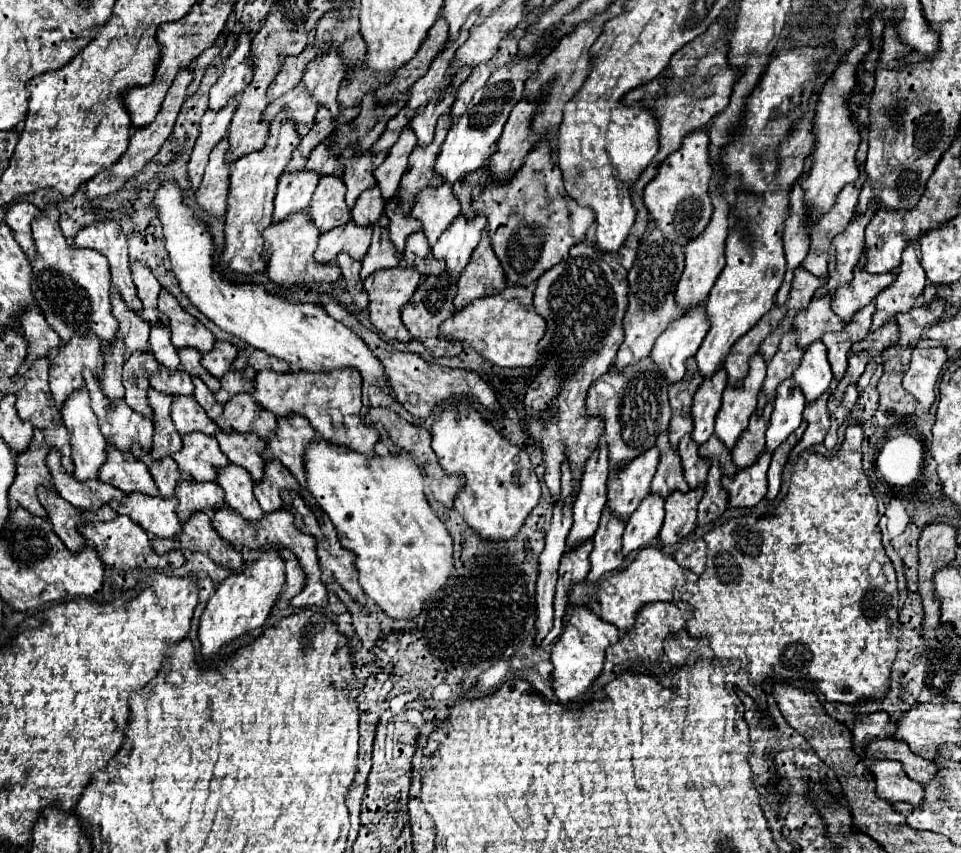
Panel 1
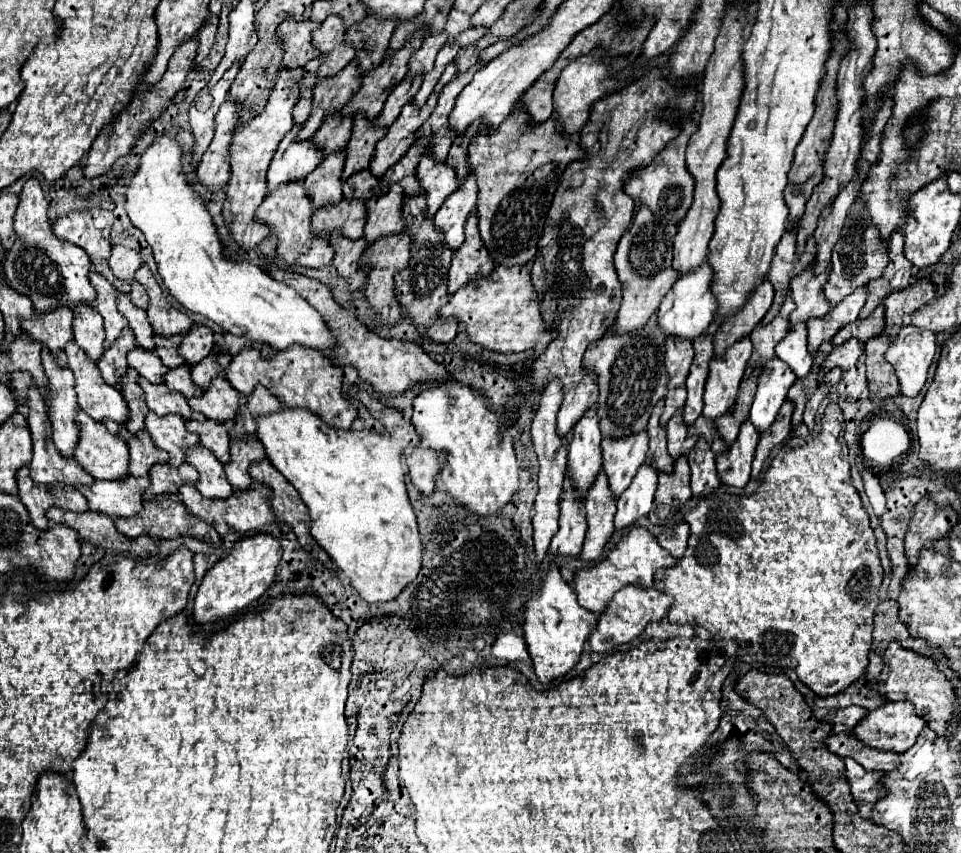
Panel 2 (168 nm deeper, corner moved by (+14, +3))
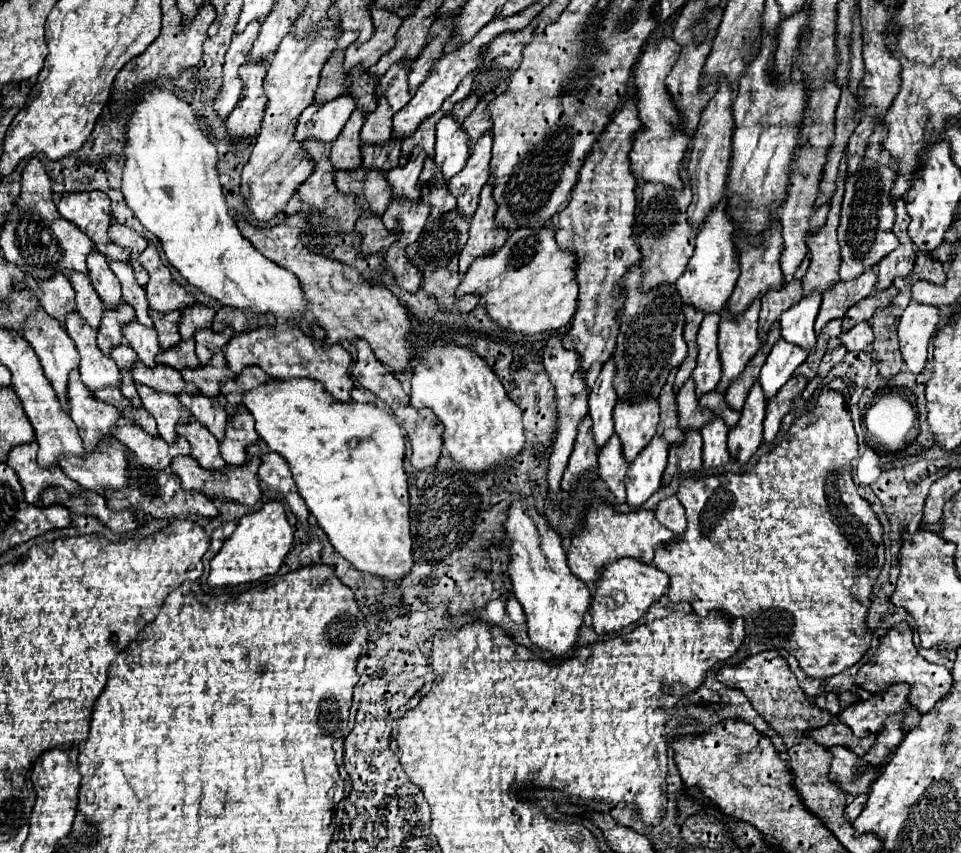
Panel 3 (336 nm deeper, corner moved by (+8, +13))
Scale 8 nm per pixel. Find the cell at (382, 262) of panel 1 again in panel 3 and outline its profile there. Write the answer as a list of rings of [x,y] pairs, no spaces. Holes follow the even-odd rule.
[[[414,149],[412,155],[408,157],[408,163],[404,167],[394,167],[392,171],[388,171],[386,179],[390,183],[392,195],[396,197],[404,197],[408,201],[418,201],[420,199],[420,187],[418,187],[418,175],[422,171],[426,153],[422,149]]]

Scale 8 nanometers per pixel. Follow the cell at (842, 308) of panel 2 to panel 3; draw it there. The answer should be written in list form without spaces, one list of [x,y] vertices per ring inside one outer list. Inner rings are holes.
[[[872,269],[864,271],[860,277],[852,281],[840,281],[832,289],[822,295],[822,305],[816,317],[816,335],[820,335],[822,327],[832,319],[842,319],[846,311],[858,301],[866,299],[876,285],[876,275]]]

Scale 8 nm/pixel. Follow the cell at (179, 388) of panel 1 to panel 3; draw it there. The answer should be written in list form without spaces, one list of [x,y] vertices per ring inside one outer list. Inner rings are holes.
[[[136,321],[130,325],[124,325],[124,337],[128,345],[138,353],[140,361],[148,367],[156,365],[156,355],[162,351],[158,345],[158,333],[154,329],[148,329]]]

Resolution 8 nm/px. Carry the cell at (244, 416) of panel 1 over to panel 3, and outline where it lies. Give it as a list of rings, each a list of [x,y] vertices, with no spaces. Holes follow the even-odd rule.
[[[216,351],[214,357],[210,359],[210,363],[200,369],[196,369],[196,371],[186,369],[182,377],[186,383],[194,383],[198,387],[198,391],[206,397],[218,397],[222,383],[236,379],[236,375],[226,365],[226,357],[222,351]]]

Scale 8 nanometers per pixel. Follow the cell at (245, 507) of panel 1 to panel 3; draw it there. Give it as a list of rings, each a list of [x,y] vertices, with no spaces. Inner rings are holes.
[[[198,421],[180,423],[176,427],[176,433],[190,443],[190,447],[192,447],[190,455],[198,461],[198,465],[202,469],[208,469],[208,471],[226,469],[226,463],[218,451],[218,439],[208,429],[204,429],[204,425],[200,425]]]

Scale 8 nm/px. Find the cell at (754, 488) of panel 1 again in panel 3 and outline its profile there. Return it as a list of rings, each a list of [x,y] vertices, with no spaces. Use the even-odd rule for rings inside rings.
[[[760,383],[750,389],[744,403],[738,425],[728,433],[728,451],[734,461],[746,465],[762,443],[762,421],[766,411],[766,399]]]

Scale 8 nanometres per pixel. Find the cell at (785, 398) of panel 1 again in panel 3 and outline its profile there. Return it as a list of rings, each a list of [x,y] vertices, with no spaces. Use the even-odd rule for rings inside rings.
[[[782,339],[772,347],[766,363],[762,365],[760,379],[758,379],[764,389],[766,399],[776,397],[780,387],[792,377],[796,367],[802,365],[806,357],[808,357],[808,351],[804,351],[792,343],[786,343]]]

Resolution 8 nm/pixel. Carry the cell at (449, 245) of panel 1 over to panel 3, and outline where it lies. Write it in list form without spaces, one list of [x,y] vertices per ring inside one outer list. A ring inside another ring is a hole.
[[[486,133],[472,149],[466,167],[448,181],[448,191],[456,197],[458,211],[464,213],[464,217],[468,219],[474,215],[480,189],[486,185],[490,177],[490,149],[492,135]]]

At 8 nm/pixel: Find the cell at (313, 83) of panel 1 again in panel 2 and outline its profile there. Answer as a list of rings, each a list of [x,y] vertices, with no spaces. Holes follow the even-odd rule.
[[[330,15],[326,23],[320,23],[320,27],[312,33],[312,43],[330,59],[318,69],[318,77],[332,77],[334,73],[342,71],[352,59],[354,59],[354,47],[344,39],[346,37],[346,25],[340,15]]]

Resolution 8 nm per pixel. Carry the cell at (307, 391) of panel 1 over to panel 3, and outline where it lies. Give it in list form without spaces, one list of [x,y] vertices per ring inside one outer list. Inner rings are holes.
[[[274,325],[274,327],[260,327],[254,329],[250,333],[242,333],[232,337],[232,341],[226,345],[224,349],[228,367],[238,375],[242,373],[242,369],[250,367],[250,365],[258,365],[262,367],[272,379],[278,381],[286,381],[286,379],[294,379],[294,377],[306,377],[306,379],[314,379],[320,381],[324,385],[324,389],[336,399],[336,401],[350,401],[350,391],[352,391],[352,379],[348,375],[348,367],[352,363],[350,353],[342,347],[342,345],[332,345],[328,349],[324,349],[318,341],[310,339],[300,327],[296,325]]]

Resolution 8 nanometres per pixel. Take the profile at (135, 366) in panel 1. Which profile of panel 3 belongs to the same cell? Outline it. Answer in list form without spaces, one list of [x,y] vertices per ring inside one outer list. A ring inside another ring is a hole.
[[[122,303],[118,309],[104,311],[104,317],[102,317],[102,323],[98,329],[98,347],[104,355],[110,355],[112,349],[124,341],[122,327],[134,319],[136,317],[128,303]]]

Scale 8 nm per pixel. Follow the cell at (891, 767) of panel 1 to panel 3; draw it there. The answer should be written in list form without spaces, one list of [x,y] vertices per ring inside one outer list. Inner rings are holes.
[[[832,747],[832,753],[834,753],[834,761],[830,767],[830,779],[838,781],[840,787],[854,797],[868,793],[872,781],[880,773],[880,769],[866,765],[864,769],[856,771],[856,761],[858,761],[856,753],[852,753],[850,749],[844,749],[844,747]]]

